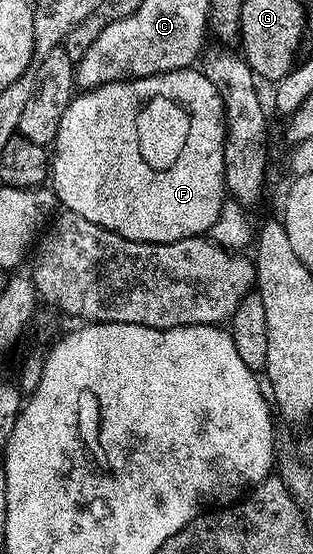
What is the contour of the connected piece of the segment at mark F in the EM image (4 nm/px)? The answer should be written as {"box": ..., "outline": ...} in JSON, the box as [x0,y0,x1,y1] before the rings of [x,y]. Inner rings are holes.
{"box":[49,69,228,242],"outline":[[[202,69],[170,70],[164,74],[131,78],[127,82],[110,82],[104,86],[95,86],[92,90],[76,93],[65,108],[65,116],[61,116],[61,124],[57,124],[57,136],[49,154],[49,186],[55,191],[58,205],[63,210],[72,210],[77,216],[85,216],[85,220],[93,220],[93,224],[103,226],[106,230],[112,230],[114,234],[120,234],[129,240],[176,242],[186,238],[197,238],[210,232],[228,197],[227,165],[223,159],[226,131],[227,124],[223,116],[223,101],[219,90],[213,88],[213,84],[209,84]]]}

